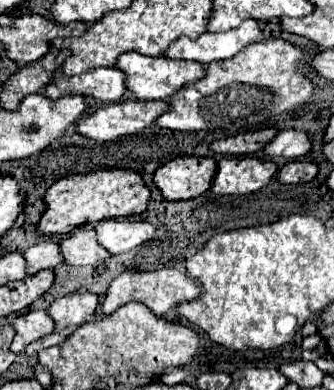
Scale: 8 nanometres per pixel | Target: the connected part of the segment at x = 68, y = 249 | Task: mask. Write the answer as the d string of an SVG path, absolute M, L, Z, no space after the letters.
M76 229L74 233L66 235L60 241L60 251L64 263L68 265L92 265L110 257L110 253L102 251L98 241L94 241L94 229Z

